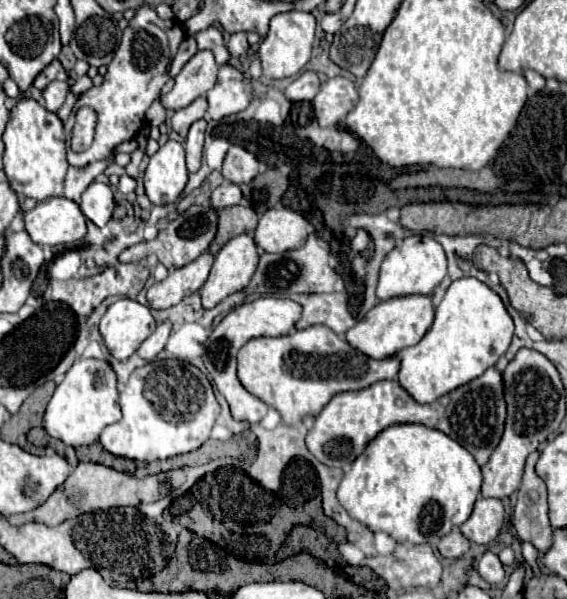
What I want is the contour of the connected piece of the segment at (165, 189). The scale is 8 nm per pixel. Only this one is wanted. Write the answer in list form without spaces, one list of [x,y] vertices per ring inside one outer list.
[[[175,140],[163,144],[151,156],[143,182],[153,204],[173,204],[187,184],[185,146]]]

